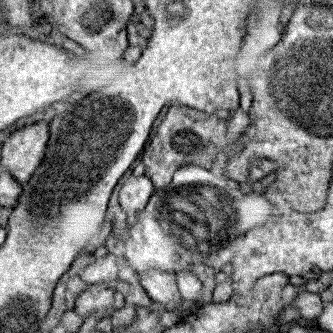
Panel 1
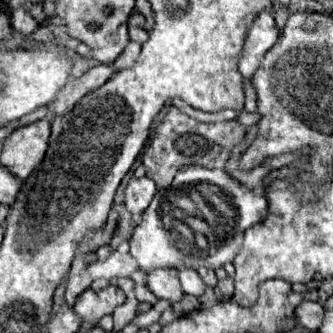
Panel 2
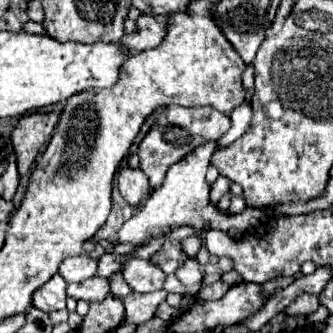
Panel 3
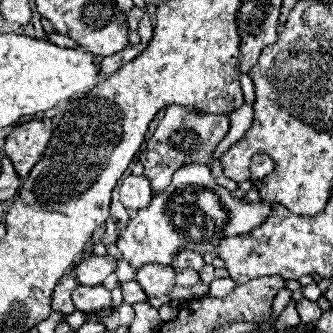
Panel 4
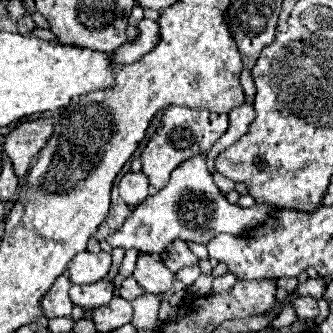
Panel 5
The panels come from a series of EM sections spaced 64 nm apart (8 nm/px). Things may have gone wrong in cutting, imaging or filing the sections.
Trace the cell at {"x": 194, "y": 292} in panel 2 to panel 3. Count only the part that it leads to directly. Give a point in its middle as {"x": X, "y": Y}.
{"x": 190, "y": 274}

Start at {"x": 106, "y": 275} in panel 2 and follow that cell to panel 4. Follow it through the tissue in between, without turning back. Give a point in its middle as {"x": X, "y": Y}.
{"x": 94, "y": 269}

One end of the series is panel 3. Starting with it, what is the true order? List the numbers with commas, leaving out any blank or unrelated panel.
3, 5, 4, 1, 2

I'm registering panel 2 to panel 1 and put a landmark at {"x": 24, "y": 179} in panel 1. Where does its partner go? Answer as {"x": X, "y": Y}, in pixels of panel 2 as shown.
{"x": 23, "y": 175}

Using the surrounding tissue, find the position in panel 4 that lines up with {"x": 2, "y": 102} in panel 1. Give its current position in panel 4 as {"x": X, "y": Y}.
{"x": 7, "y": 100}

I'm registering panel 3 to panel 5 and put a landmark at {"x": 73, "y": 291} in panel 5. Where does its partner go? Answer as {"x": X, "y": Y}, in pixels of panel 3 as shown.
{"x": 70, "y": 288}

